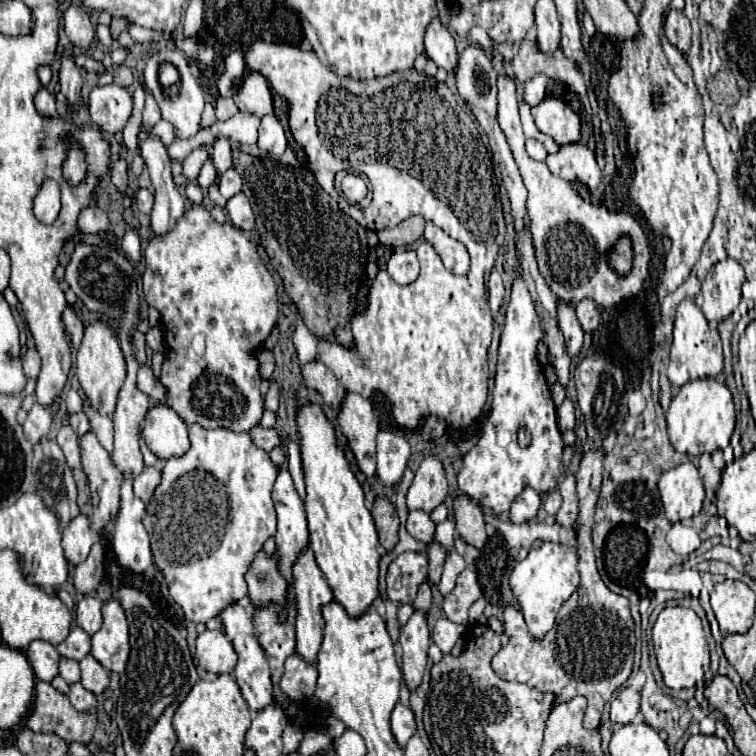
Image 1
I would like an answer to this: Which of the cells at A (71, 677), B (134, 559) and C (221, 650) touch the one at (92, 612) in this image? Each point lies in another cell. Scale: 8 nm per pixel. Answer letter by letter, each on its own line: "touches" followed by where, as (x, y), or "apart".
A: apart
B: apart
C: apart

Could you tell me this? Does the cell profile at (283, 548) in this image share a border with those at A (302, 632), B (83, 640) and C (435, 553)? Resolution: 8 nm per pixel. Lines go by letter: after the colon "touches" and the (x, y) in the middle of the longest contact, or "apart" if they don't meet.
A: touches (294, 562)
B: apart
C: apart

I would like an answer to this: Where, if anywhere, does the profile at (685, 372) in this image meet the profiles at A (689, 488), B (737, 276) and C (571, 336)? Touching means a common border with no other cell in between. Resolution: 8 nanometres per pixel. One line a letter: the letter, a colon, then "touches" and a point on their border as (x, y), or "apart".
A: apart
B: touches (705, 316)
C: apart

